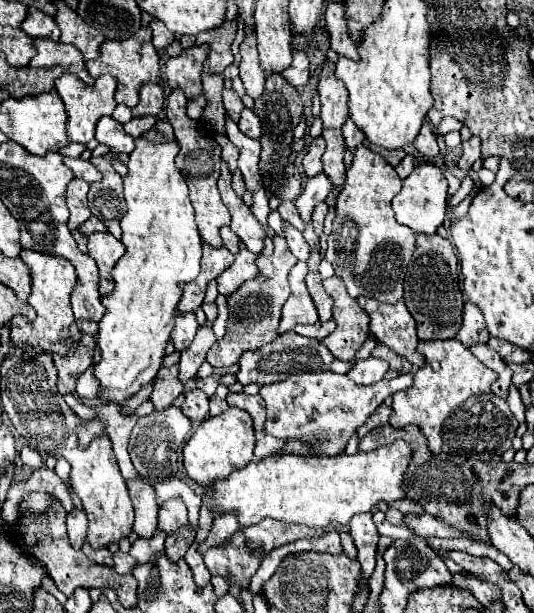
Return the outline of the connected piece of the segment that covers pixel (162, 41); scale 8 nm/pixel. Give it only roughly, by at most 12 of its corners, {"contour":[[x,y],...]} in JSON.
{"contour":[[153,19],[153,45],[165,47],[175,35],[165,27],[163,21]]}

